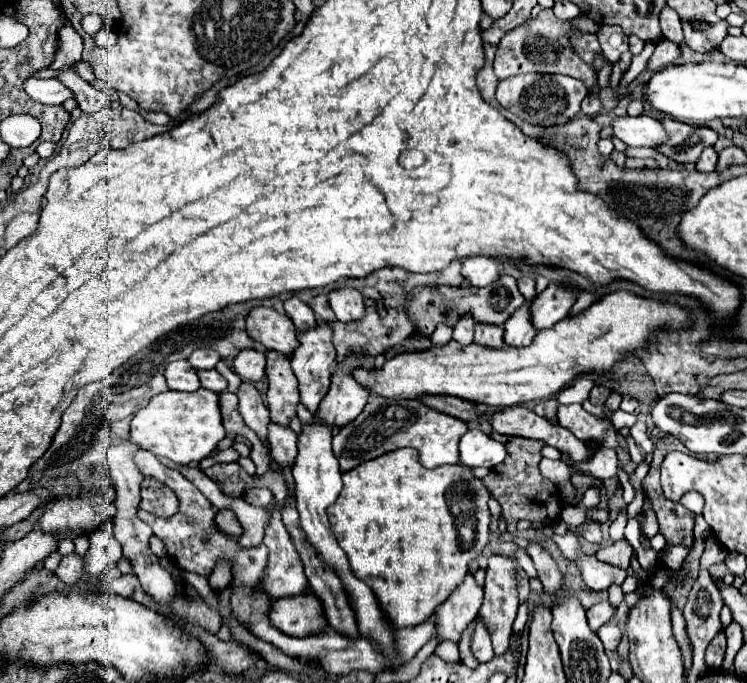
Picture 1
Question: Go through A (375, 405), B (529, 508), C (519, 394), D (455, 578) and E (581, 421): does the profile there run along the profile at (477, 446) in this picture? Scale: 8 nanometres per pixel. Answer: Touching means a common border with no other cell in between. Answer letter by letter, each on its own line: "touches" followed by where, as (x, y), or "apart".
A: touches (458, 444)
B: touches (505, 449)
C: apart
D: touches (465, 465)
E: apart

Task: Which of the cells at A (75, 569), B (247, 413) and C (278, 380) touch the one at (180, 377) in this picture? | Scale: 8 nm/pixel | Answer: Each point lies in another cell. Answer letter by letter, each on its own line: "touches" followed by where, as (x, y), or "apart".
A: apart
B: apart
C: apart

